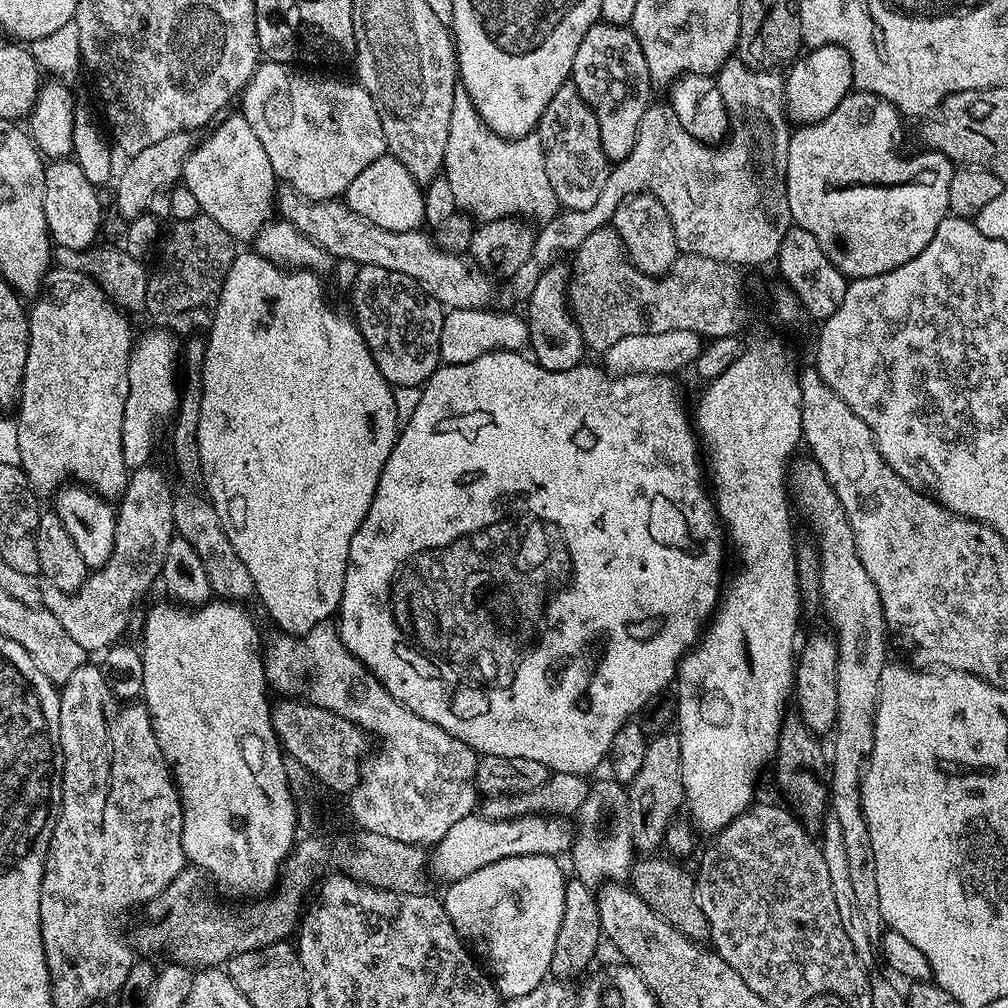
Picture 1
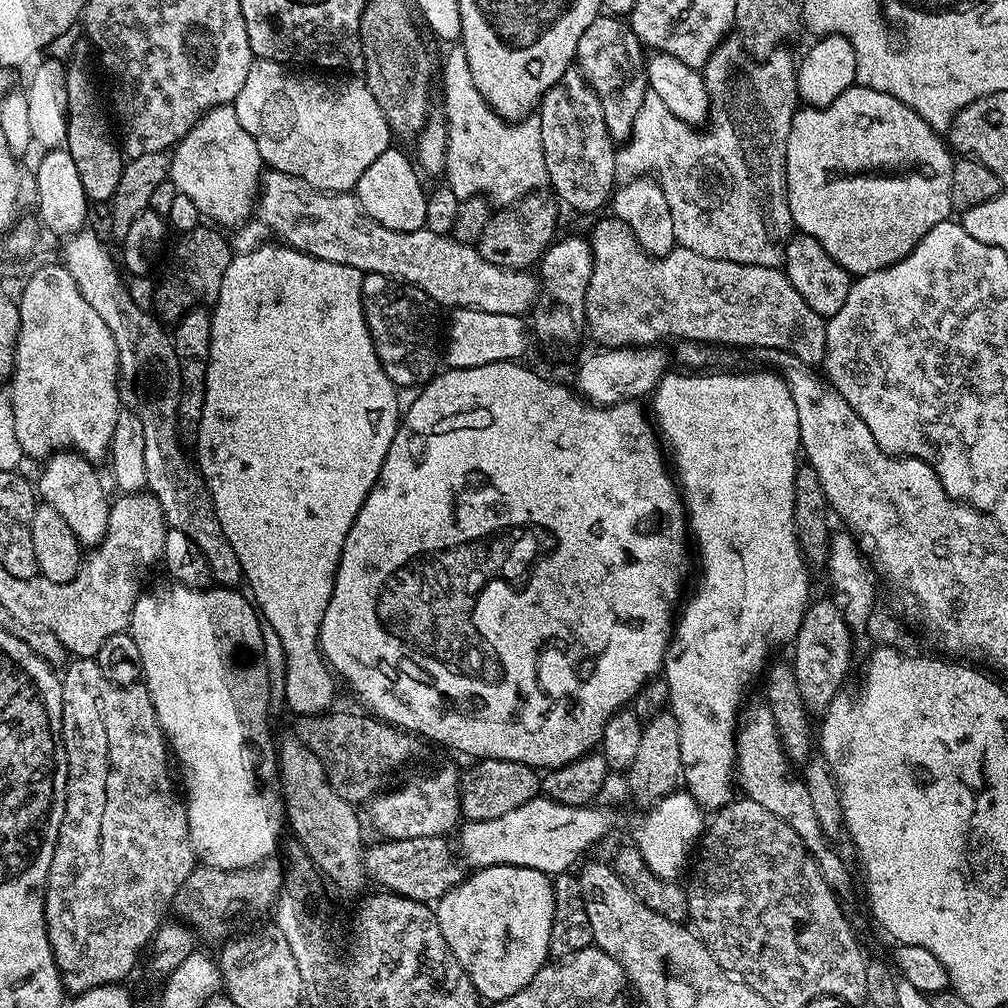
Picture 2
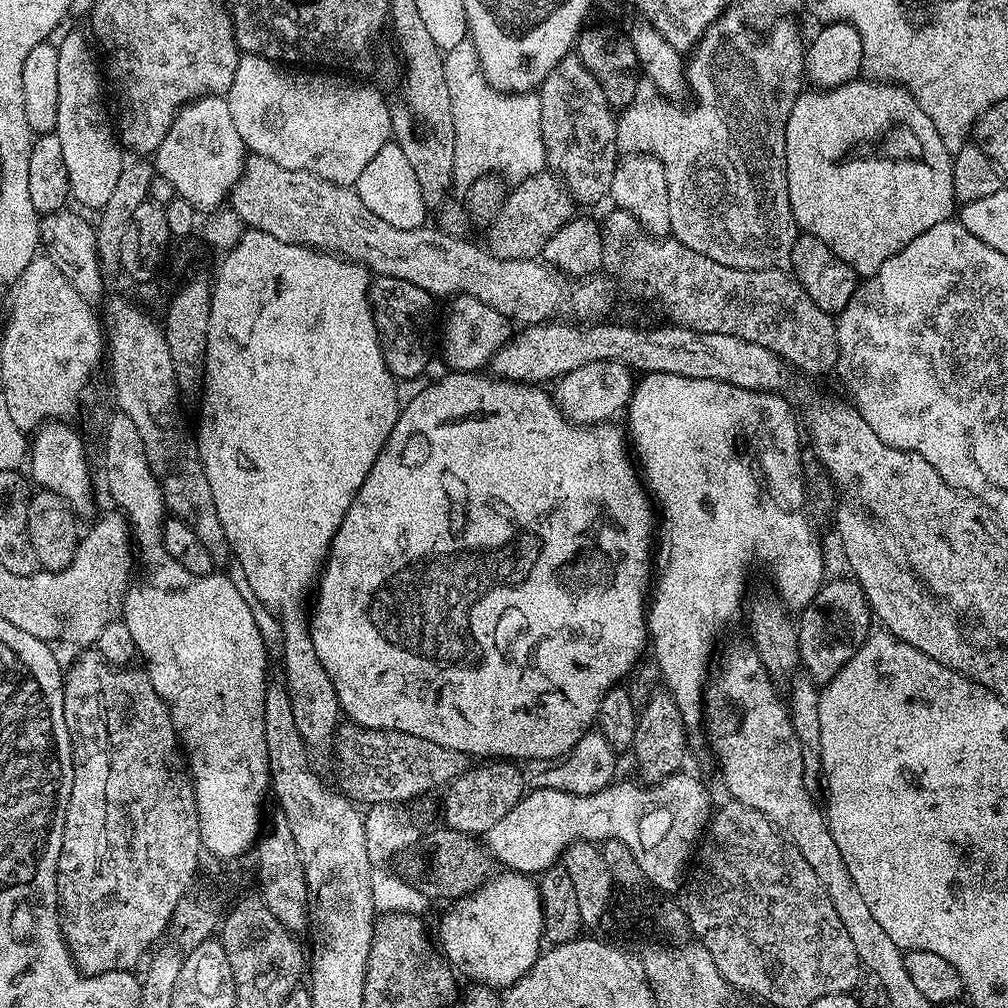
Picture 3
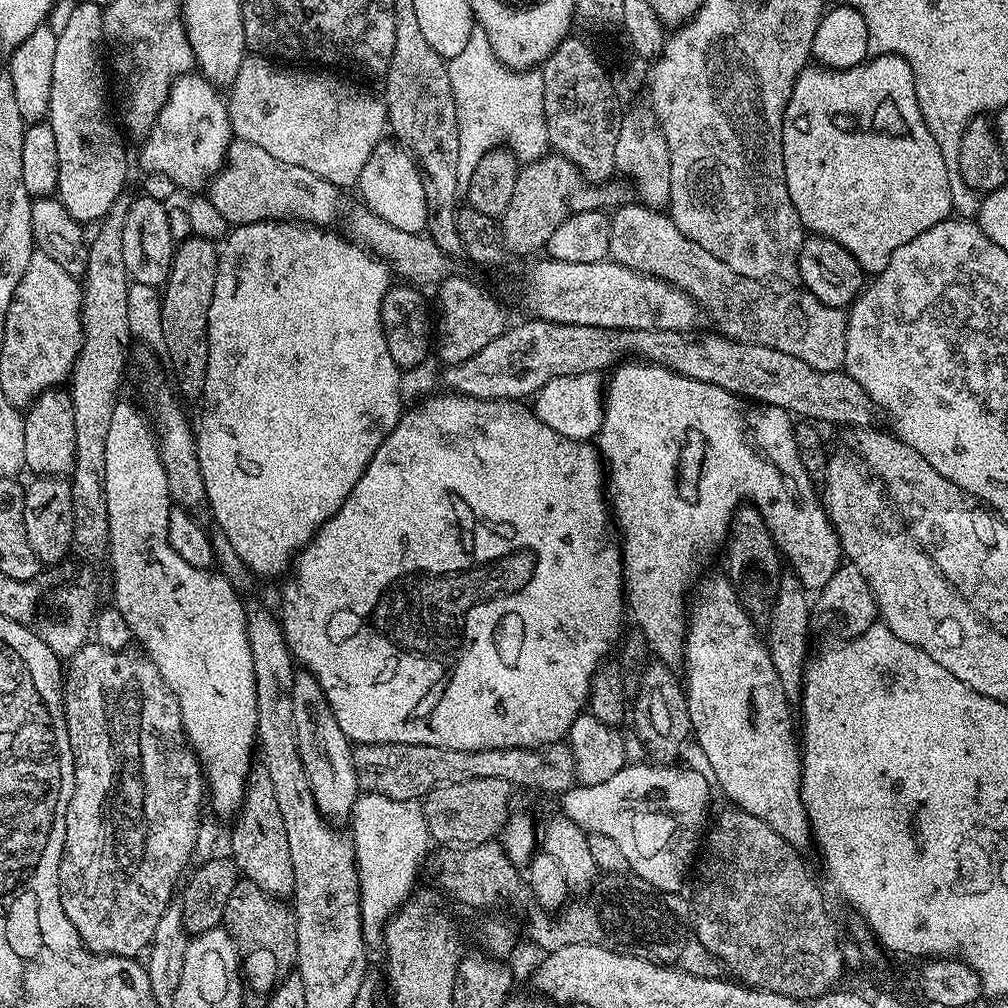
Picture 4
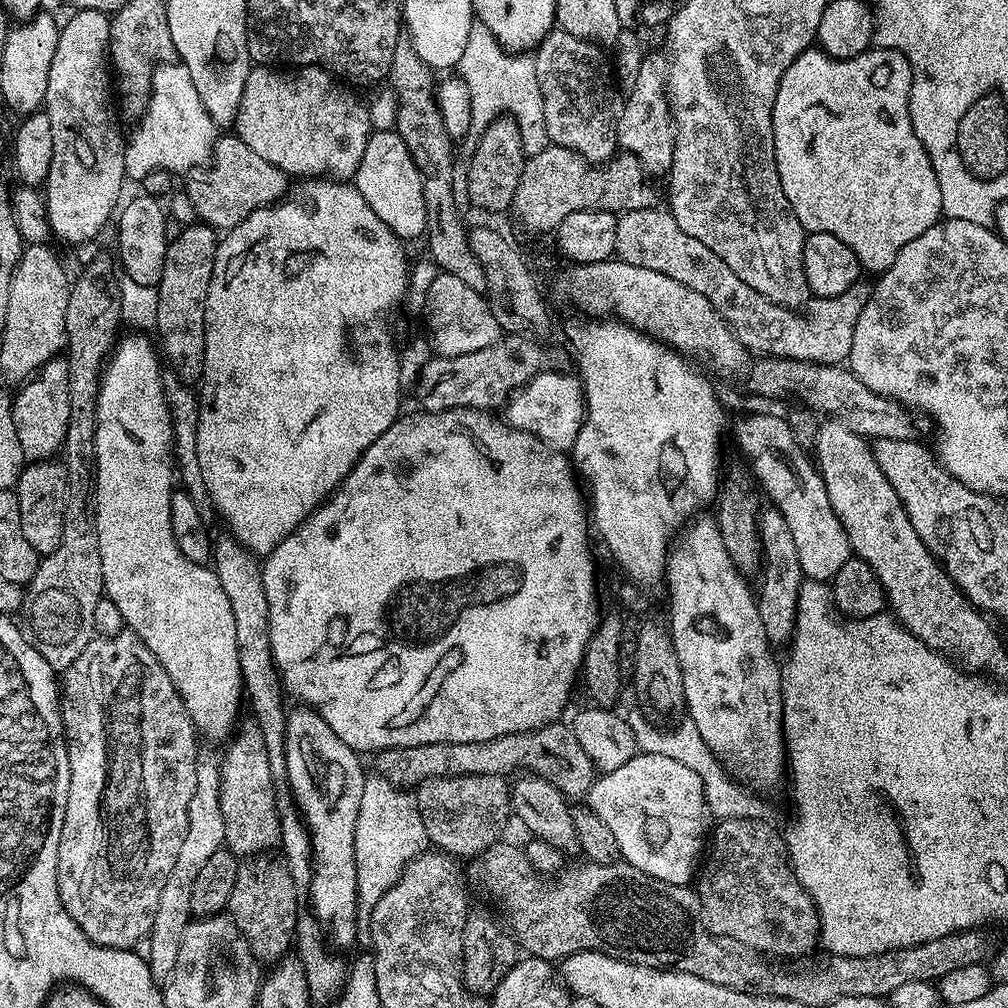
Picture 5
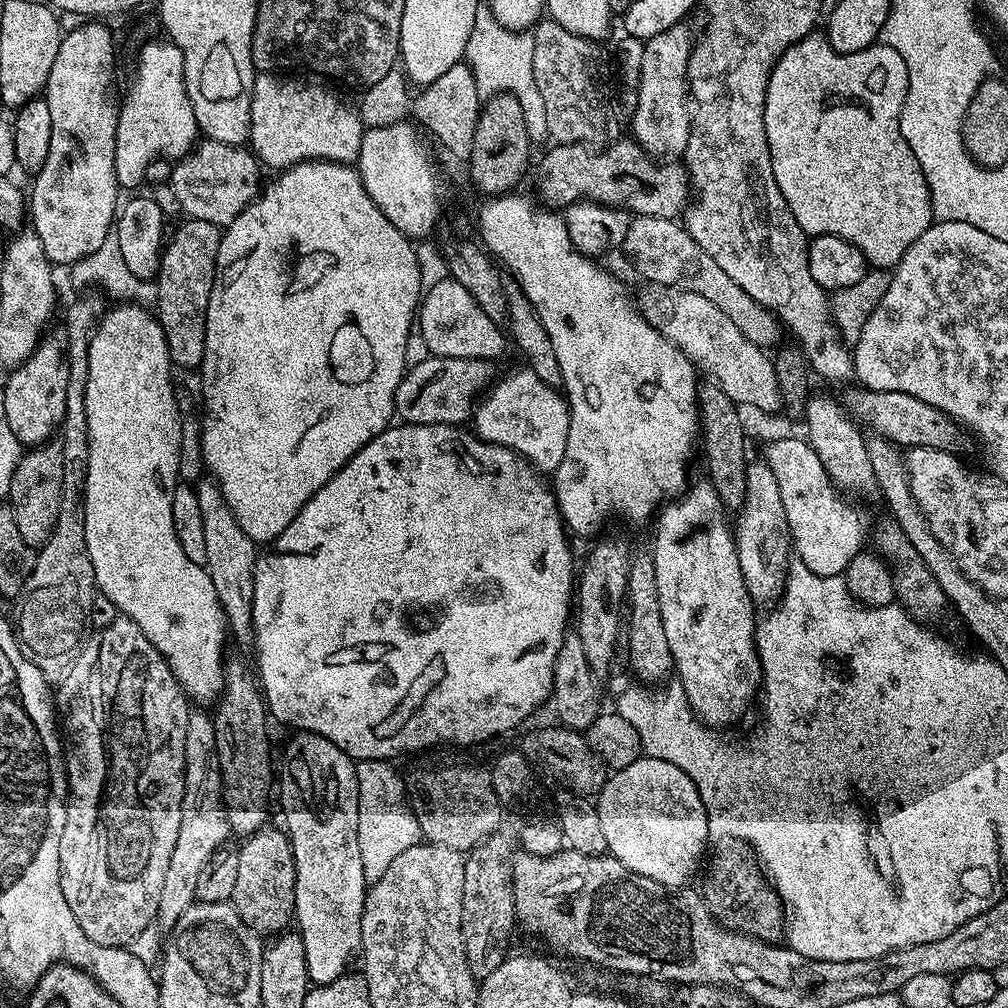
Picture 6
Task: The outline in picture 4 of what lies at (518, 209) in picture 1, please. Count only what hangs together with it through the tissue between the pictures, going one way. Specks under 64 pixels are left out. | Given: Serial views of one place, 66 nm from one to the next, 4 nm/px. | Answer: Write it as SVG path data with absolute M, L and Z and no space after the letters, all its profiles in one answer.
M478 26L466 38L466 47L454 54L447 66L458 118L458 190L462 194L467 193L478 162L490 151L505 148L520 162L549 155L543 71L505 66L494 54L486 30Z

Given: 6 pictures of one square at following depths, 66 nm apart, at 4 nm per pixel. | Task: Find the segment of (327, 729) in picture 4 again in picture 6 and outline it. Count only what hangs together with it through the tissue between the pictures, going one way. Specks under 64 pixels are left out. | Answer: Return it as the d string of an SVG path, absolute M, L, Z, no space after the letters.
M297 731L296 737L284 748L284 765L278 768L278 800L280 796L280 808L284 811L284 824L288 834L288 841L292 844L292 857L296 867L296 885L294 886L294 924L300 933L302 942L306 946L306 966L308 967L308 979L313 985L329 984L349 971L352 959L361 955L362 946L362 910L364 909L364 893L366 883L363 876L363 864L361 851L358 850L358 778L354 761L347 756L334 742L327 740L325 736L319 736L313 732Z

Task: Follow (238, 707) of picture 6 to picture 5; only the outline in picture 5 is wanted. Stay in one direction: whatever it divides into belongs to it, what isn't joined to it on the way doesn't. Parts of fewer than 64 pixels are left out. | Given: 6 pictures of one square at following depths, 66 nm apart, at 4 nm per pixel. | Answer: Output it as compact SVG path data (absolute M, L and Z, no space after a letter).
M255 722L241 723L227 741L228 749L220 761L220 805L224 823L224 842L237 858L252 858L280 842L280 815L276 809L276 783L270 774L270 758L266 754L266 738Z

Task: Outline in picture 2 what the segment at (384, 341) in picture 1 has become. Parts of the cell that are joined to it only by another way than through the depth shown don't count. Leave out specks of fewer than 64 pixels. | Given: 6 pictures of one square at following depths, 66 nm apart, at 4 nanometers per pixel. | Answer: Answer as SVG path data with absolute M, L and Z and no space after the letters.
M369 272L362 282L362 306L374 350L382 362L382 370L386 370L392 383L402 387L427 384L438 371L437 305L433 304L425 292L412 284L405 284L393 276Z

